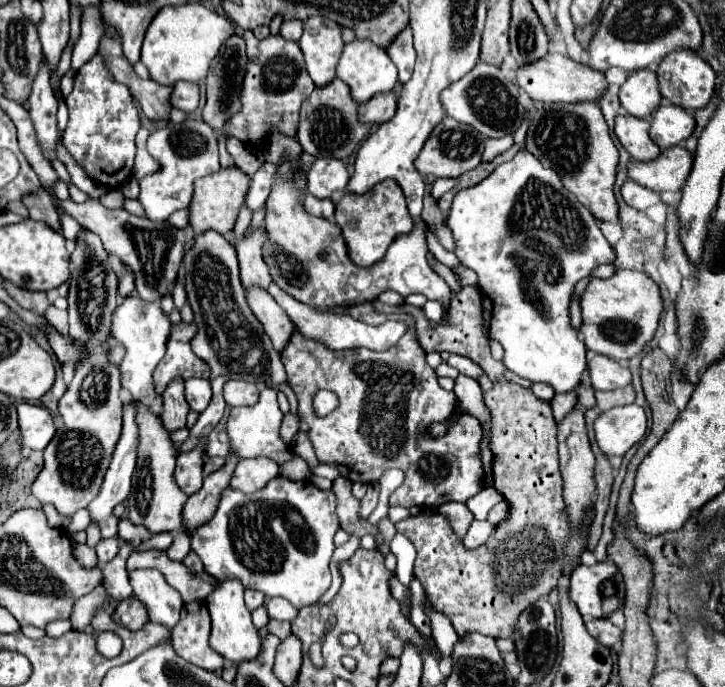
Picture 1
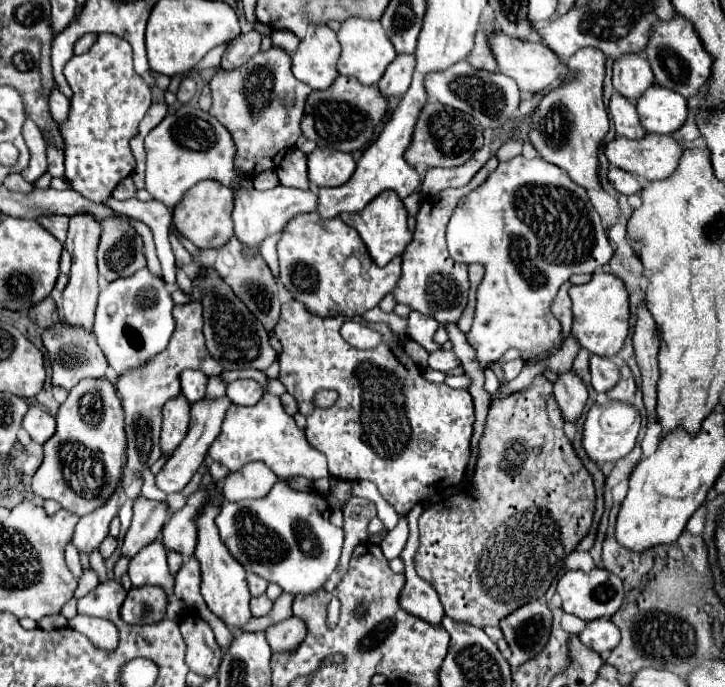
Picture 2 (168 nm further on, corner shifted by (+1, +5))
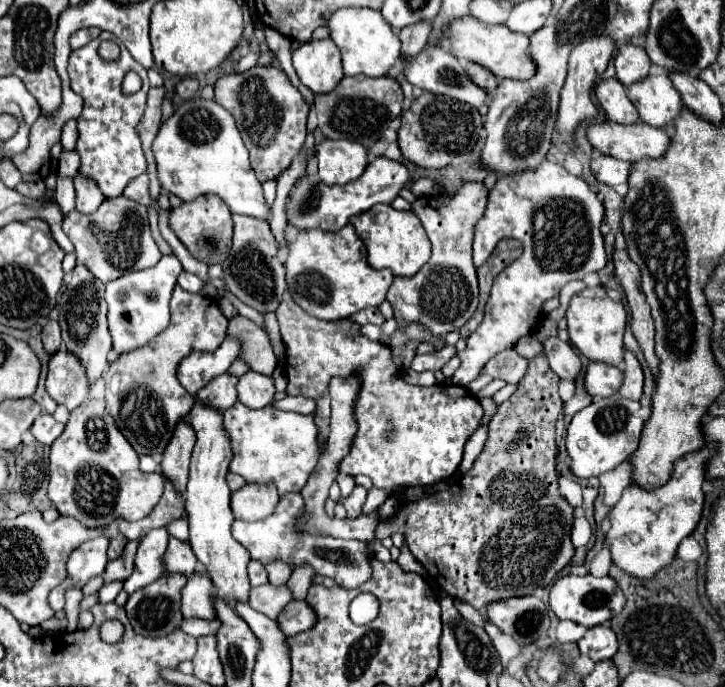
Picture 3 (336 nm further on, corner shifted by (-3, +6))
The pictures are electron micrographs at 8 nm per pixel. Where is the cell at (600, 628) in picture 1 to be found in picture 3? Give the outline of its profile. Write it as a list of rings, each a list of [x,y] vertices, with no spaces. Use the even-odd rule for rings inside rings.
[[[609,624],[603,626],[593,626],[587,630],[587,634],[577,642],[579,650],[583,654],[587,654],[593,662],[601,662],[601,660],[611,660],[617,650],[619,650],[619,642],[617,636],[613,634],[613,630],[609,628]]]

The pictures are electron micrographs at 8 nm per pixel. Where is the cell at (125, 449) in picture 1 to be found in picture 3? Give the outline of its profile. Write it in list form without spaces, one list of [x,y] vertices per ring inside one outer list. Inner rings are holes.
[[[97,536],[73,550],[67,562],[67,572],[73,580],[77,580],[77,588],[81,588],[91,576],[103,574],[107,564],[107,546],[109,540],[105,536]]]

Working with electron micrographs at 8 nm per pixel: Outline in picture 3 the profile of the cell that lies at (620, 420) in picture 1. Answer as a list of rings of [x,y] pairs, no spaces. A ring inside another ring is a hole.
[[[613,394],[609,398],[595,398],[587,408],[577,412],[567,428],[571,472],[579,478],[591,478],[609,472],[627,460],[637,450],[643,430],[643,420],[637,414],[639,408],[639,402]]]

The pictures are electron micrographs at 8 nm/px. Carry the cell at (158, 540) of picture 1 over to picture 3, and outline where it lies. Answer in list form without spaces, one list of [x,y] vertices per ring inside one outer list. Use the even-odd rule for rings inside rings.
[[[115,580],[115,582],[109,582],[105,584],[101,590],[99,590],[99,602],[113,602],[115,596],[123,590],[123,580]]]

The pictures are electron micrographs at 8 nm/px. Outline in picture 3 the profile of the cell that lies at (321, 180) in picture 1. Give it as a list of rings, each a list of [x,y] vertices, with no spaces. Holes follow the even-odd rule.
[[[323,140],[317,146],[319,178],[327,186],[343,186],[359,178],[367,166],[365,148],[347,140]]]

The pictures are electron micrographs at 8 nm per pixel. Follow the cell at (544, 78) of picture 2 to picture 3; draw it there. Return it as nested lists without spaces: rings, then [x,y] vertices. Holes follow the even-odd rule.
[[[473,16],[455,20],[449,24],[447,32],[445,32],[451,52],[457,58],[467,58],[473,60],[485,68],[489,68],[499,80],[501,78],[531,78],[535,74],[535,66],[533,66],[533,58],[529,58],[529,36],[527,34],[513,34],[507,26],[497,24],[485,24]]]

